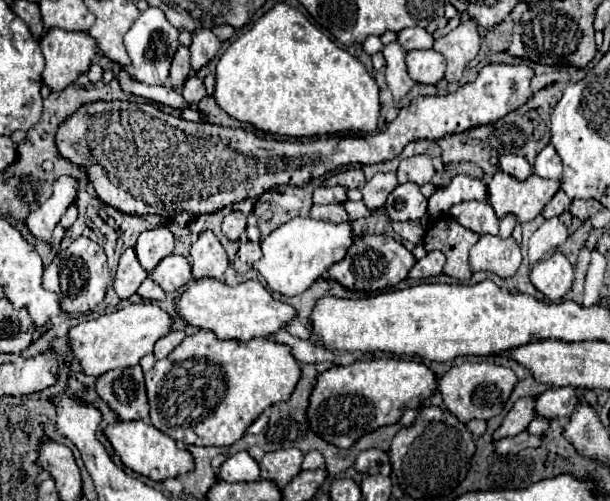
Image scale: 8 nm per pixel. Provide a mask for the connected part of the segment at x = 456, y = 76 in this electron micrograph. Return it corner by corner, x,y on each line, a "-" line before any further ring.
472,18
462,20
458,28
452,32
444,34
434,42
434,50
440,52
448,66
446,66
446,80
448,82
458,82
462,76
462,70
466,64
478,54
480,50
480,34
478,34
478,24

